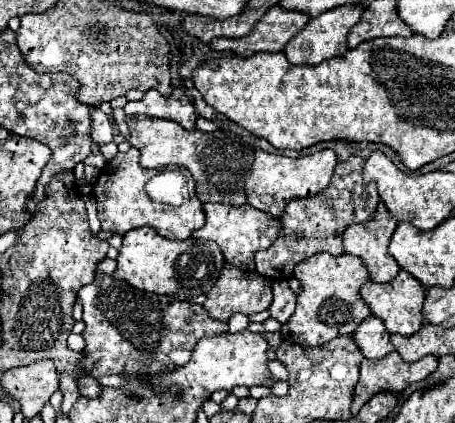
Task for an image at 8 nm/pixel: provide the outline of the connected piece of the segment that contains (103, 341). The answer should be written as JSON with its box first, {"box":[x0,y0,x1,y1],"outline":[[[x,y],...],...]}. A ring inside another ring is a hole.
{"box":[77,258,229,378],"outline":[[[103,258],[97,264],[95,280],[77,292],[77,302],[83,306],[83,338],[87,342],[79,362],[83,376],[99,378],[105,374],[171,372],[190,360],[193,348],[201,338],[229,331],[227,323],[213,320],[200,306],[206,295],[199,296],[197,304],[189,304],[171,296],[135,290],[125,282],[113,280],[113,272],[115,260]]]}

